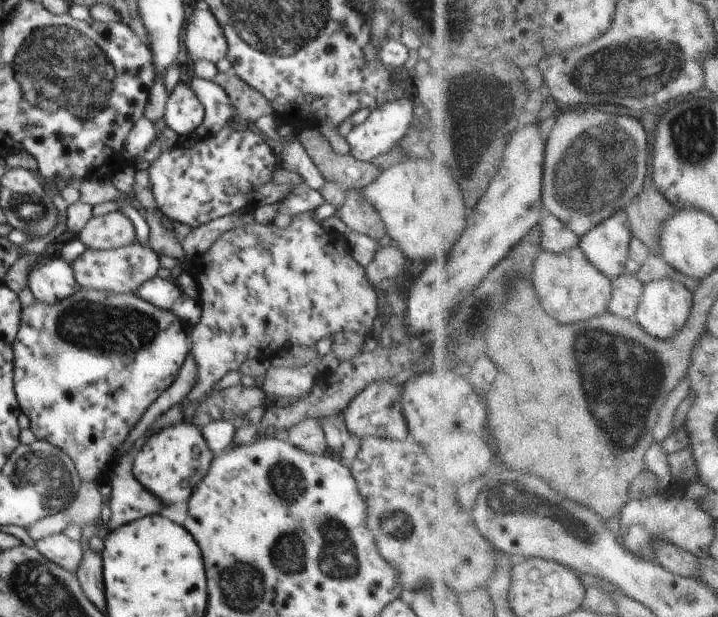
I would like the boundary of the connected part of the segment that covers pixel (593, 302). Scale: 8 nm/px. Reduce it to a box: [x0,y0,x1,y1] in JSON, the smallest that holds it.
[535,248,613,324]

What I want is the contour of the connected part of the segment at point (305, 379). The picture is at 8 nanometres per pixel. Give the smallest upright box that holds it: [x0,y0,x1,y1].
[262,363,318,401]

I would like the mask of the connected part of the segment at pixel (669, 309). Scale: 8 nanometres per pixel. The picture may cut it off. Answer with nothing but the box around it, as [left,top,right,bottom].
[636,278,694,340]

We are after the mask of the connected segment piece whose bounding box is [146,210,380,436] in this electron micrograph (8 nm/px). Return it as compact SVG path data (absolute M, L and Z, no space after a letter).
M315 211L300 212L294 218L291 218L290 225L287 228L278 228L273 223L271 224L257 224L255 221L246 227L237 227L222 234L212 247L205 253L198 256L192 266L192 275L196 279L197 286L199 287L198 303L202 308L201 318L198 324L194 327L189 327L188 340L190 341L189 351L192 352L194 360L196 360L196 368L198 368L198 380L194 384L194 388L190 390L190 394L180 402L177 406L172 406L170 410L166 410L146 433L148 436L155 432L160 432L162 428L170 428L172 424L184 422L184 407L192 403L199 402L204 396L208 396L212 392L214 386L230 371L238 371L242 363L248 359L256 359L258 361L271 359L282 348L290 348L290 346L310 347L316 345L321 338L331 336L332 334L348 331L357 332L358 335L367 335L372 332L374 320L376 316L380 315L378 309L378 296L376 295L375 288L366 280L364 276L364 267L360 266L349 253L349 246L347 240L343 236L334 236L331 232L325 231L320 224L316 221Z

